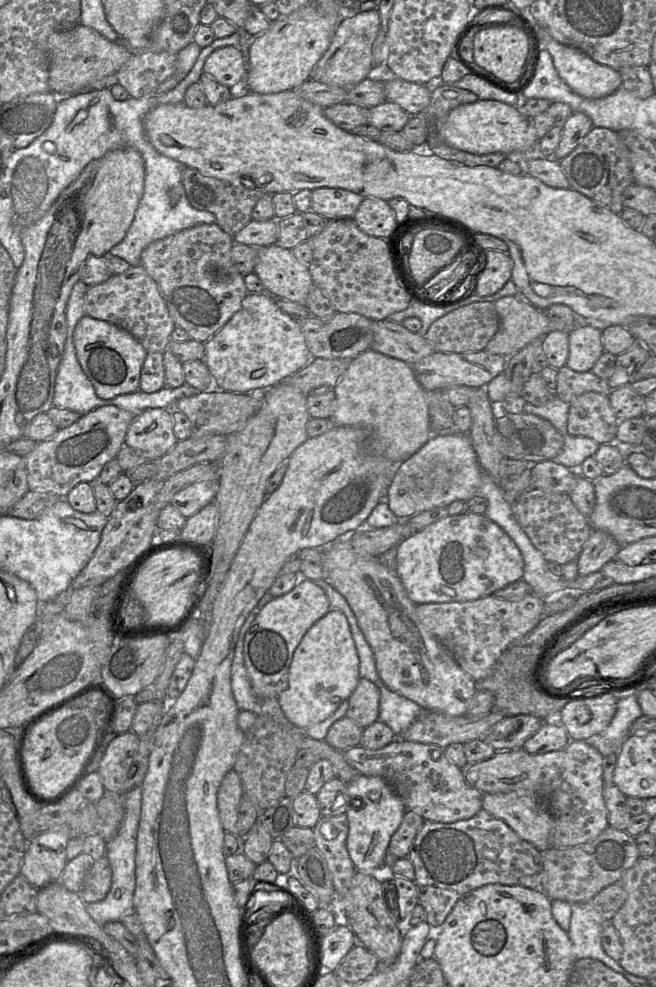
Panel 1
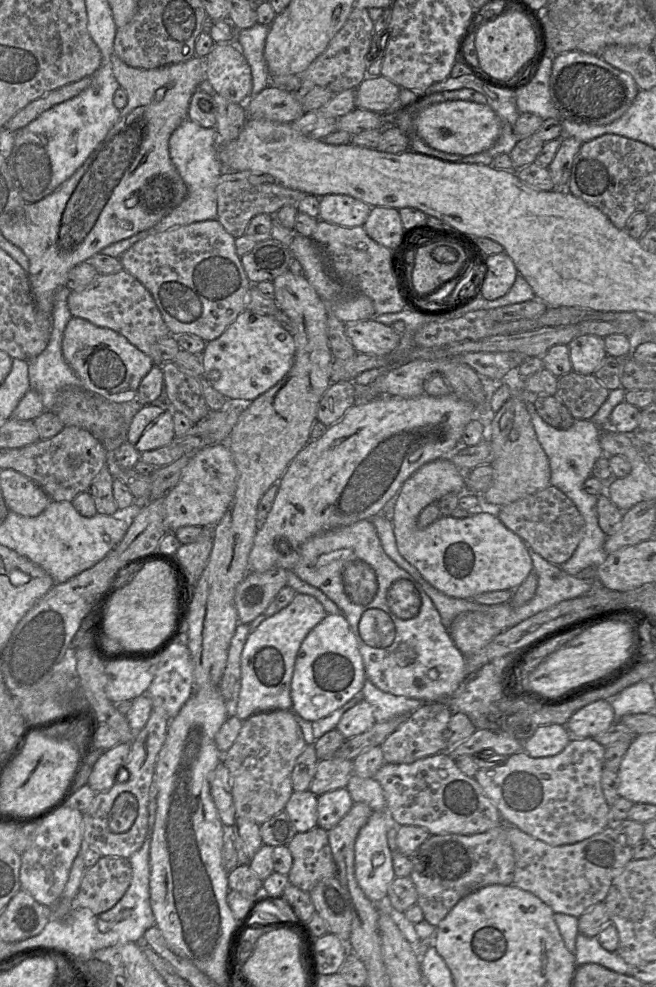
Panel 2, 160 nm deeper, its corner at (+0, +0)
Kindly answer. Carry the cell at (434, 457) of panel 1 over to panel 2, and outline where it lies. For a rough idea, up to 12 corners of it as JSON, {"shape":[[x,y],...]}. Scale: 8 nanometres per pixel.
{"shape":[[424,464],[390,505],[400,554],[431,585],[473,599],[515,590],[533,571],[527,544],[497,508],[420,512],[466,473]]}

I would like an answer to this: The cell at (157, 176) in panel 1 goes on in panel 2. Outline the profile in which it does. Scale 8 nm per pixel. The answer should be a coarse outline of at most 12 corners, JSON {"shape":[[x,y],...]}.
{"shape":[[187,118],[169,154],[185,200],[152,228],[110,244],[119,258],[150,234],[217,220],[224,168],[216,129]]}

